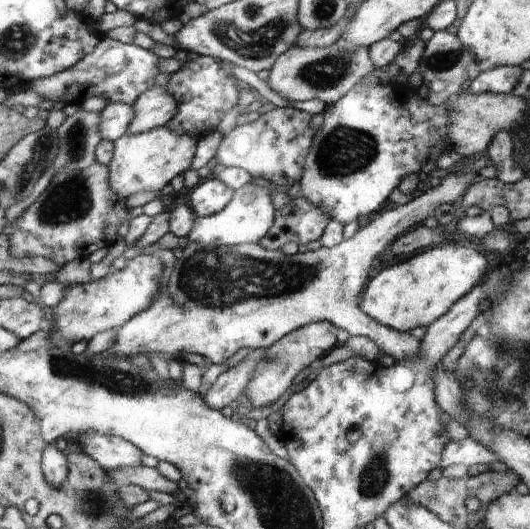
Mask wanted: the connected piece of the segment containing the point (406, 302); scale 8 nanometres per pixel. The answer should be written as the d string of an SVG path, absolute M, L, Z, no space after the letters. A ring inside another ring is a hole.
M458 242L434 245L378 272L368 280L360 310L382 326L408 333L418 326L430 326L482 280L485 270L494 261L476 250Z

